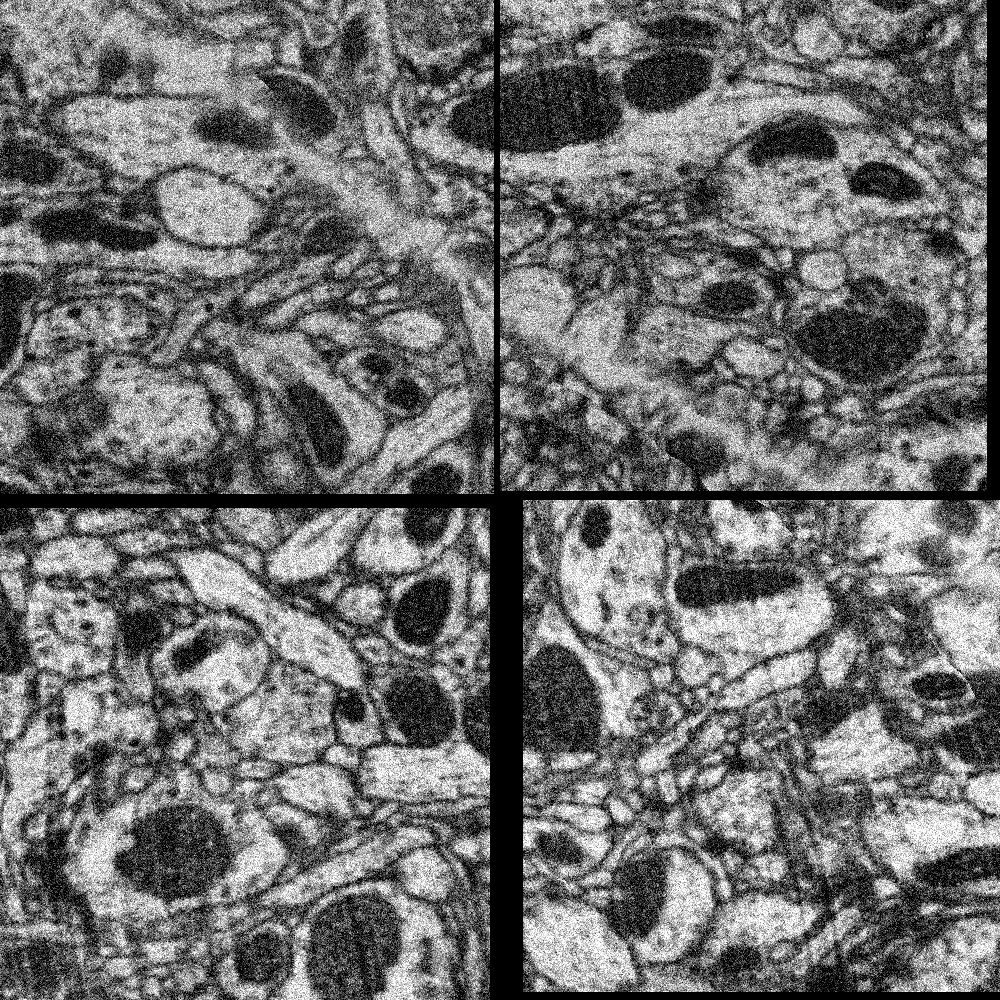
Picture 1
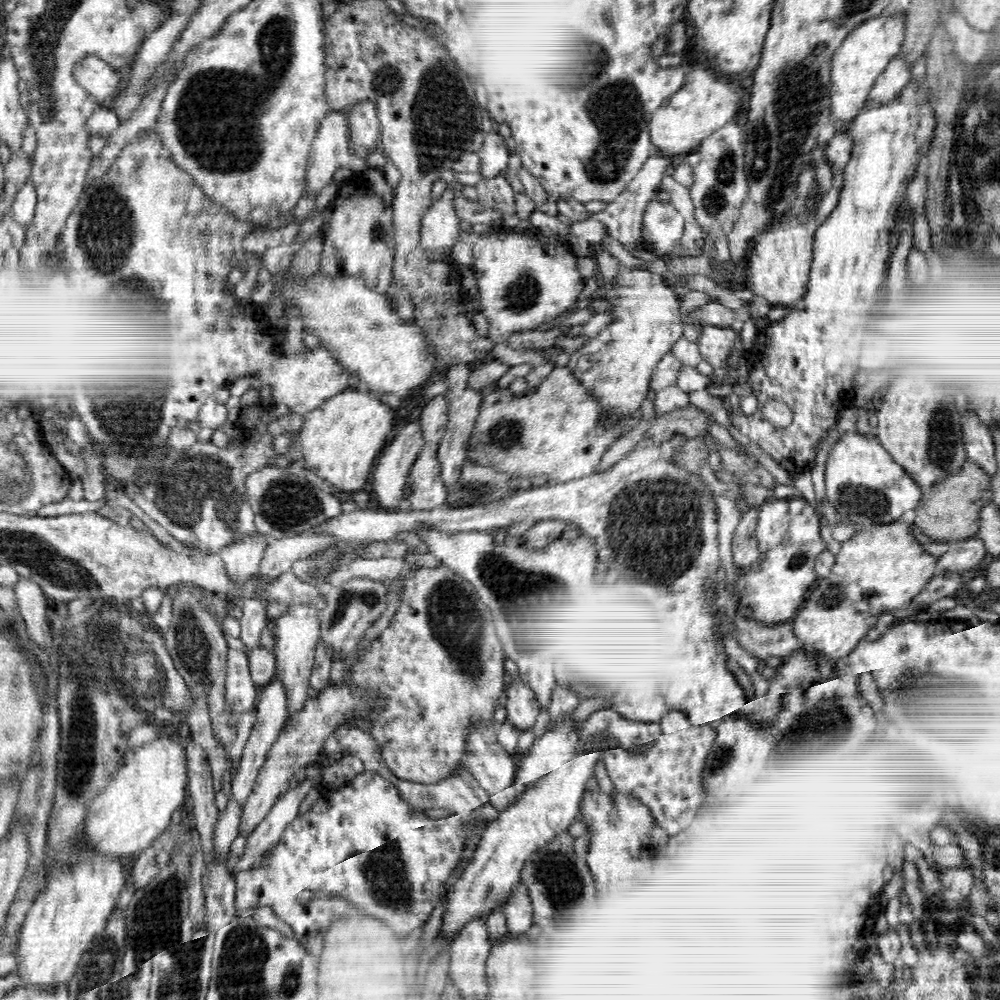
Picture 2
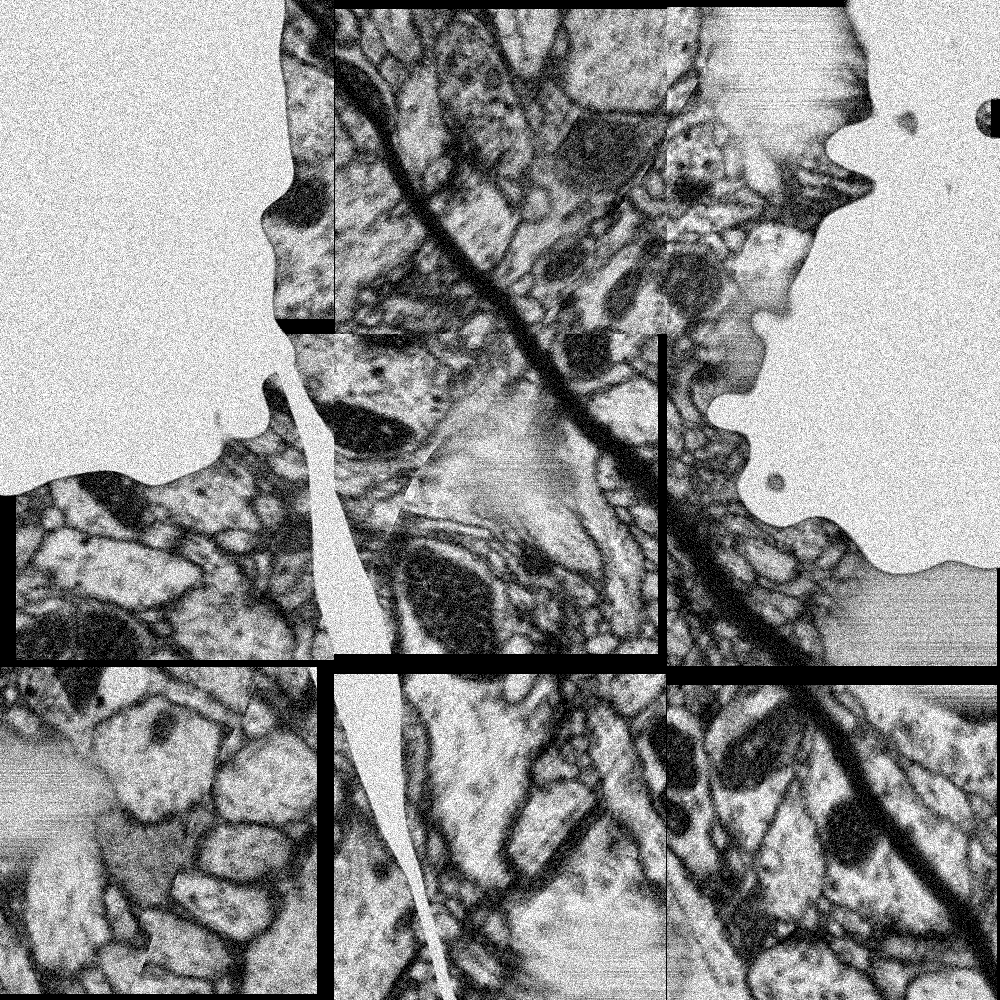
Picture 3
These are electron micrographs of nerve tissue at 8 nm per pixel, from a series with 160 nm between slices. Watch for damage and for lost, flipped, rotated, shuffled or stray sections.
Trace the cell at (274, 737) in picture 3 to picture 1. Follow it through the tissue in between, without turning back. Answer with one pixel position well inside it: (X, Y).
(662, 904)

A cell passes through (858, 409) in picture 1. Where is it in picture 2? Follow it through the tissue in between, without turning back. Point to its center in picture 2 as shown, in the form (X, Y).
(494, 157)

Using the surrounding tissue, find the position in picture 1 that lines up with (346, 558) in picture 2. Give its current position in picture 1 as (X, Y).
(467, 363)

